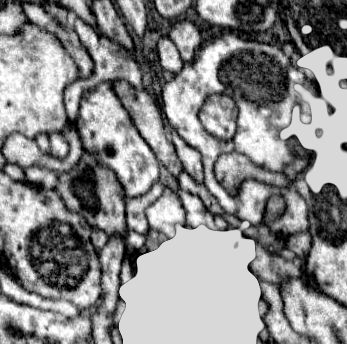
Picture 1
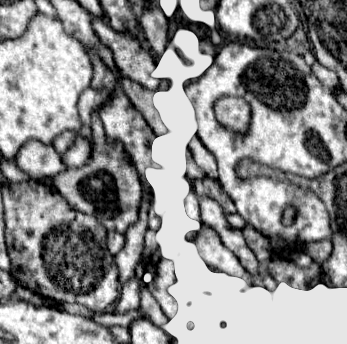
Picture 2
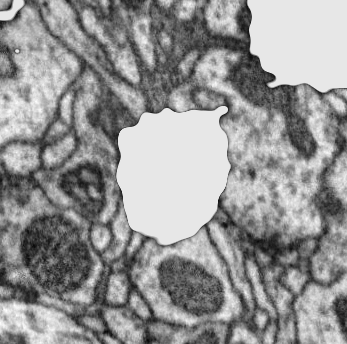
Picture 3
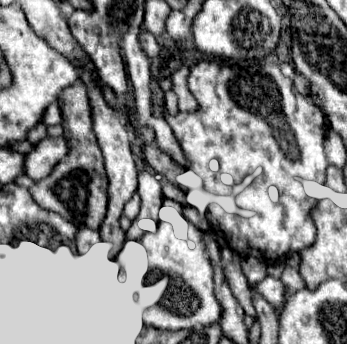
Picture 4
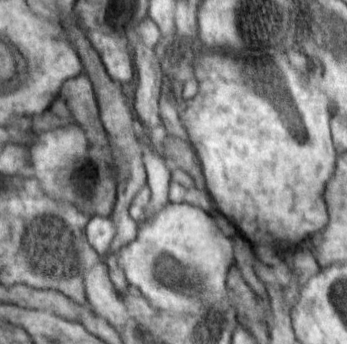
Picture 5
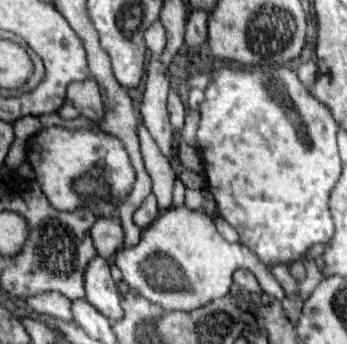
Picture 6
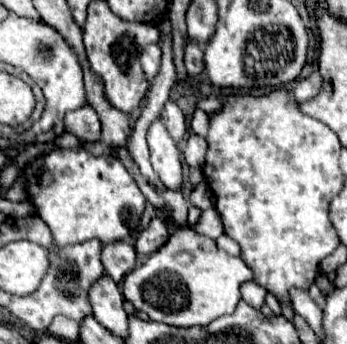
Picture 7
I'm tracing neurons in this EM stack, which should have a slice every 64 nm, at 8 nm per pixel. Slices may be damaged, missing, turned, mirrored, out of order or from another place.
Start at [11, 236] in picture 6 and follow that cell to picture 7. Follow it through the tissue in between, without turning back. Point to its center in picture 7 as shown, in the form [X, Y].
[19, 268]

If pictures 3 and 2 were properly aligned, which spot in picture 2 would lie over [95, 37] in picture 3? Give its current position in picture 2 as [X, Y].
[111, 41]

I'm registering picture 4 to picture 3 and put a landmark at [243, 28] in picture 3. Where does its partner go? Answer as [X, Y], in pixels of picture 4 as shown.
[231, 37]

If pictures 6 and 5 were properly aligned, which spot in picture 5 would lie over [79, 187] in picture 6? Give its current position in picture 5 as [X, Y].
[74, 184]

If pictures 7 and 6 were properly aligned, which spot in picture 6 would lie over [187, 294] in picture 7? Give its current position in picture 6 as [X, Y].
[176, 273]

